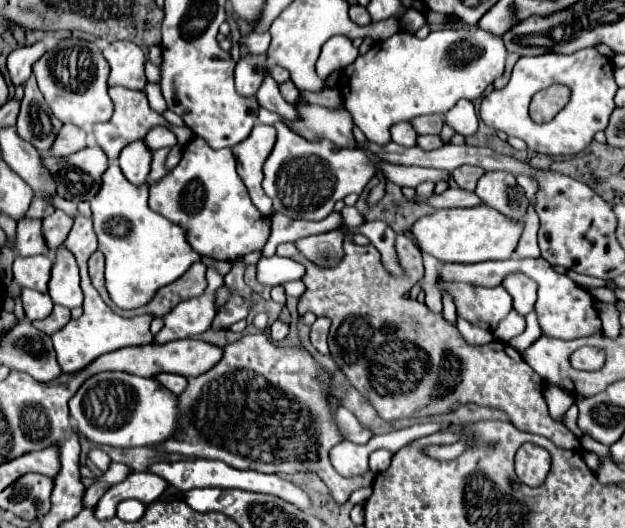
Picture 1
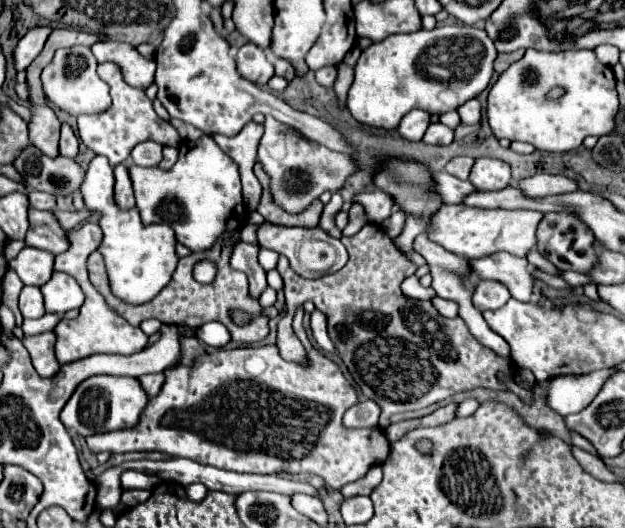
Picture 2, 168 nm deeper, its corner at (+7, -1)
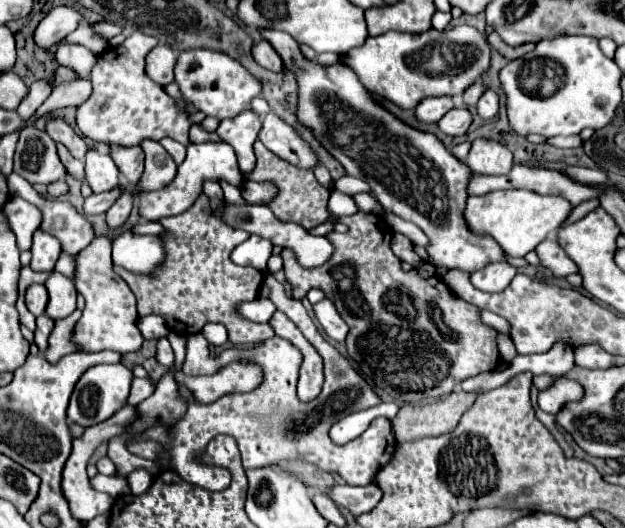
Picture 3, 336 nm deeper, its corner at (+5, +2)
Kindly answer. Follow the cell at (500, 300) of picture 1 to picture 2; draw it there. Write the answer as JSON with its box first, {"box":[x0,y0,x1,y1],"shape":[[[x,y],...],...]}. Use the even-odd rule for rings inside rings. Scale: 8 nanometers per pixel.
{"box":[472,280,510,312],"shape":[[[482,280],[482,282],[476,286],[476,292],[474,292],[474,296],[472,296],[472,302],[474,302],[474,306],[476,306],[480,312],[498,310],[498,308],[502,308],[508,300],[510,300],[510,292],[506,290],[506,286],[500,284],[500,282],[492,282],[492,280]]]}

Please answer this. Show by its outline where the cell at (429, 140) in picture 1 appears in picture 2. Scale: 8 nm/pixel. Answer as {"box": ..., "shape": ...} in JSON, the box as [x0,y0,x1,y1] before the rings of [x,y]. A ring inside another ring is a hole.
{"box":[422,122,454,146],"shape":[[[440,122],[430,124],[424,138],[422,138],[424,144],[436,144],[436,146],[448,146],[452,140],[454,140],[454,132]]]}

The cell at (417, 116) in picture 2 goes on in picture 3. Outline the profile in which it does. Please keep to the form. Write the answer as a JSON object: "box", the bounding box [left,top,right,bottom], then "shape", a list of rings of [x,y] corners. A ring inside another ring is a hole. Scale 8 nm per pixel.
{"box":[416,97,454,123],"shape":[[[426,97],[424,101],[420,101],[420,105],[416,107],[416,117],[424,123],[436,123],[440,121],[452,107],[454,107],[454,99],[452,97]]]}

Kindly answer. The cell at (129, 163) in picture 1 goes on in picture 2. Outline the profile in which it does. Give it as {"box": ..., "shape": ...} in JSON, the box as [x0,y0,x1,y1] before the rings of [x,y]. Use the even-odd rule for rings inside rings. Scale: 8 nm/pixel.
{"box":[114,162,134,208],"shape":[[[122,162],[114,168],[116,176],[116,186],[114,186],[114,196],[120,208],[132,208],[134,206],[134,194],[132,194],[132,180],[128,172],[128,164]]]}

